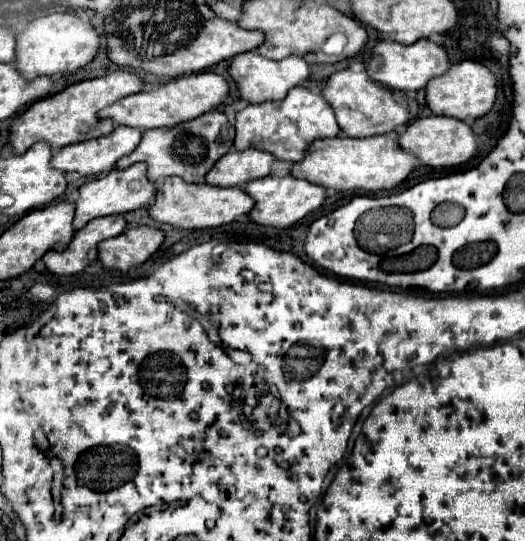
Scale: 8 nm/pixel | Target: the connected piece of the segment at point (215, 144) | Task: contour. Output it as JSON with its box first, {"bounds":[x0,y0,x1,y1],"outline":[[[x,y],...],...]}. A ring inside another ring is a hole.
{"bounds":[117,111,235,183],"outline":[[[211,111],[211,113],[201,115],[199,119],[191,119],[187,123],[177,125],[177,127],[145,131],[137,149],[119,159],[117,169],[127,169],[133,163],[143,161],[149,165],[149,179],[151,181],[159,181],[169,175],[177,175],[177,177],[185,179],[187,183],[203,183],[205,175],[213,167],[213,163],[231,151],[233,139],[235,139],[235,129],[227,121],[225,113]]]}

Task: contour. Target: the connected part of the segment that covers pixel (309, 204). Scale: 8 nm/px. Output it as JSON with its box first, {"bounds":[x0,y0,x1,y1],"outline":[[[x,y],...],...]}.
{"bounds":[245,175,327,227],"outline":[[[269,175],[269,177],[263,177],[263,179],[255,179],[251,181],[245,191],[255,199],[255,209],[249,213],[249,217],[255,221],[255,223],[261,223],[261,225],[269,225],[269,227],[289,227],[293,223],[297,223],[299,219],[303,219],[305,215],[309,215],[311,211],[319,209],[325,199],[327,199],[327,189],[321,187],[321,185],[315,185],[315,183],[309,183],[305,179],[297,179],[293,175],[285,175],[285,177],[275,177],[275,175]]]}

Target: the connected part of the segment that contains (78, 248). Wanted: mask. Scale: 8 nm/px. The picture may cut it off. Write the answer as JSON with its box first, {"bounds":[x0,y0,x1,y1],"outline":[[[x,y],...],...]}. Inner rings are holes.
{"bounds":[43,215,127,275],"outline":[[[107,215],[89,221],[81,231],[75,233],[73,241],[65,251],[47,251],[43,261],[47,269],[55,275],[75,275],[81,273],[87,265],[97,261],[99,251],[97,243],[109,237],[123,233],[127,221],[123,215]]]}

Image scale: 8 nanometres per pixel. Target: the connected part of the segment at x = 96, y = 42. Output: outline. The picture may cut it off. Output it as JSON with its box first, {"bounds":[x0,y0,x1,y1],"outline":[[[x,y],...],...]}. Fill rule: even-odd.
{"bounds":[15,13,101,79],"outline":[[[51,13],[33,19],[25,31],[17,33],[17,59],[15,67],[27,79],[55,73],[73,73],[91,63],[99,51],[101,35],[97,29],[73,13]]]}

